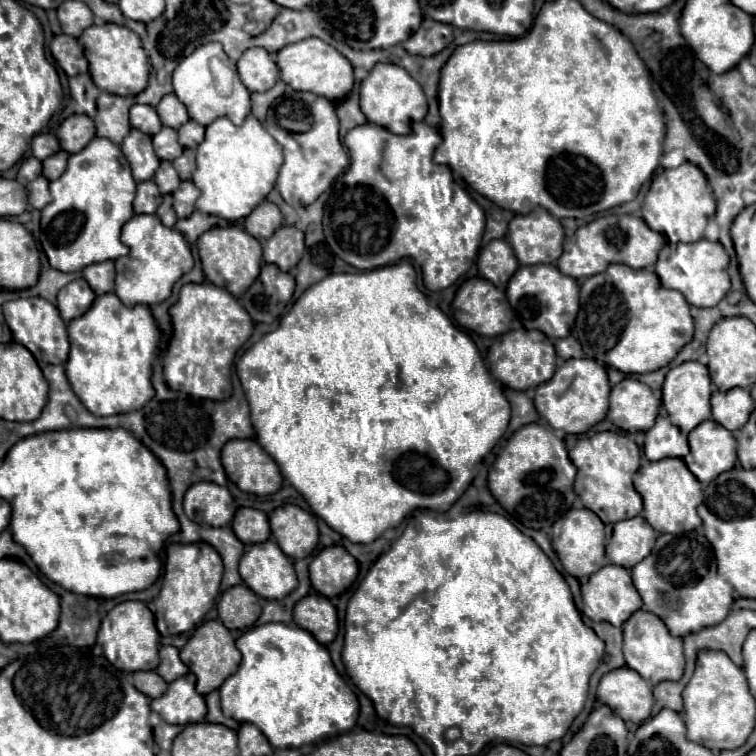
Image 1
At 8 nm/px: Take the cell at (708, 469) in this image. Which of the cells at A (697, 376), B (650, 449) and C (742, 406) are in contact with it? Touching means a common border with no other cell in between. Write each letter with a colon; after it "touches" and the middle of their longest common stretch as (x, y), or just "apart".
A: touches (699, 424)
B: touches (688, 446)
C: touches (721, 425)

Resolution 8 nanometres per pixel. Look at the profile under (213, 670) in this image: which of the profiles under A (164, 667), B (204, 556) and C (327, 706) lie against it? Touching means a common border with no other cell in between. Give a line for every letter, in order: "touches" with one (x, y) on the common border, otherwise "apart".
A: touches (183, 662)
B: touches (198, 625)
C: touches (238, 665)

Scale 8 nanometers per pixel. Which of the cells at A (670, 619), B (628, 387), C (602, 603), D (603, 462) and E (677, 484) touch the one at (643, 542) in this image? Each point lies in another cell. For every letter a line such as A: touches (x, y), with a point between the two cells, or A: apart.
A: touches (643, 558)
B: apart
C: touches (619, 565)
D: touches (624, 519)
E: touches (648, 522)

